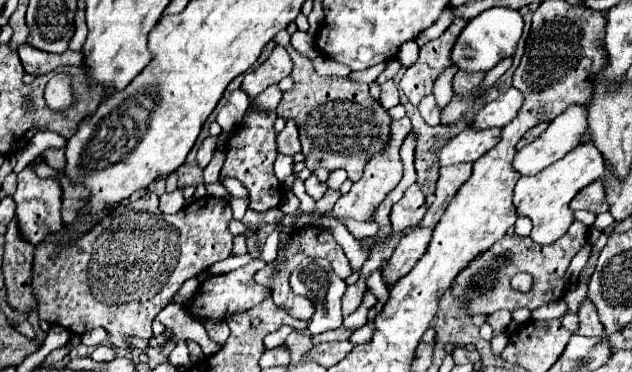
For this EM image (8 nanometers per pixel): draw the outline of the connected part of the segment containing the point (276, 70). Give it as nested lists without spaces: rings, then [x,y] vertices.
[[[275,47],[271,51],[271,55],[255,69],[245,73],[241,89],[253,99],[257,97],[261,91],[265,91],[271,85],[277,85],[283,77],[287,77],[291,73],[291,57],[285,51],[285,47]]]

